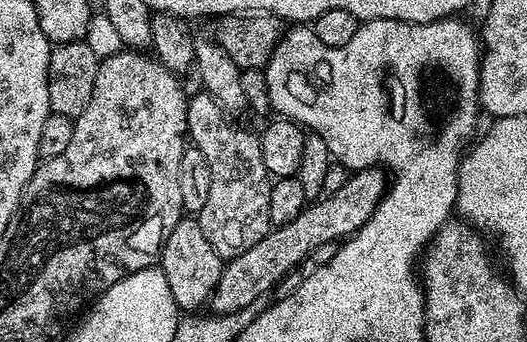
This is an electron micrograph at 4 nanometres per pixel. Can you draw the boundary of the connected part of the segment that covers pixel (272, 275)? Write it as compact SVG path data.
M380 166L352 172L338 190L305 206L303 213L299 213L295 221L287 221L287 225L282 227L273 227L263 237L263 241L251 245L247 253L239 253L239 257L228 260L222 266L219 285L215 285L213 296L207 304L208 310L214 315L226 315L245 307L253 307L260 295L273 291L282 279L296 272L301 267L300 263L312 251L353 236L375 213L386 190L387 175Z

